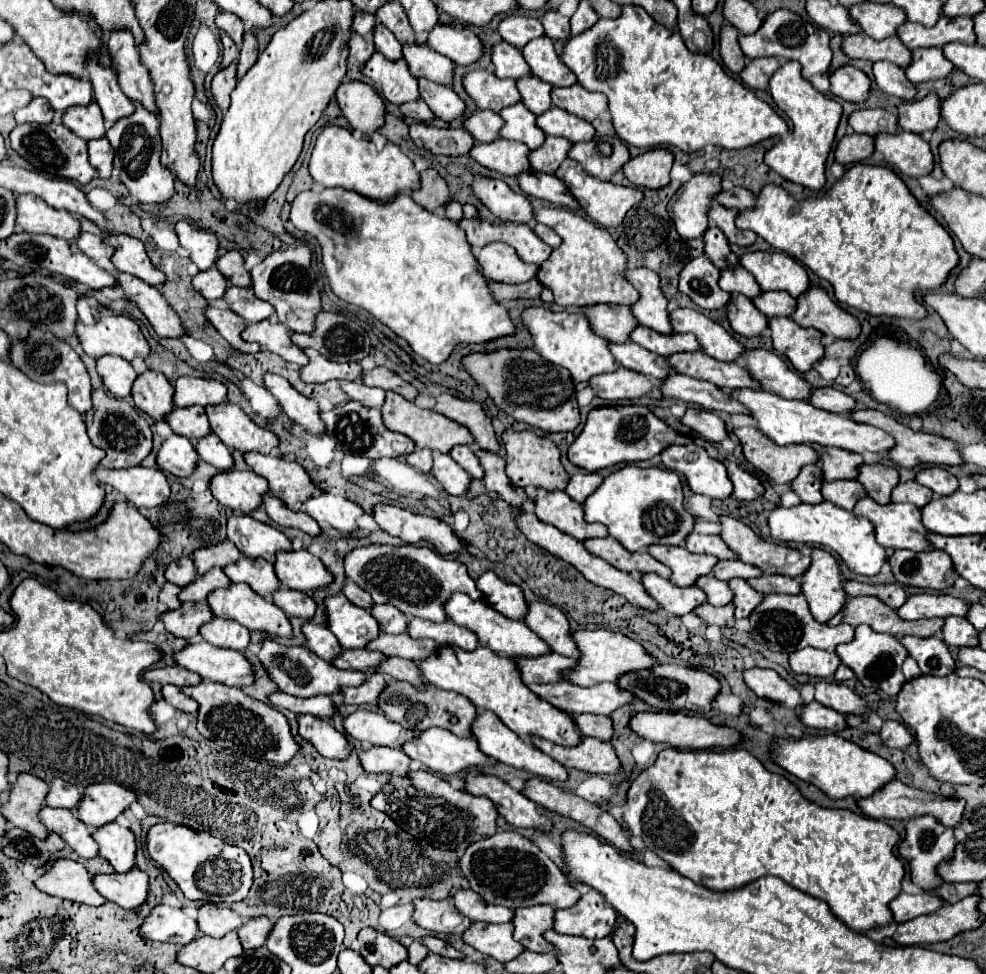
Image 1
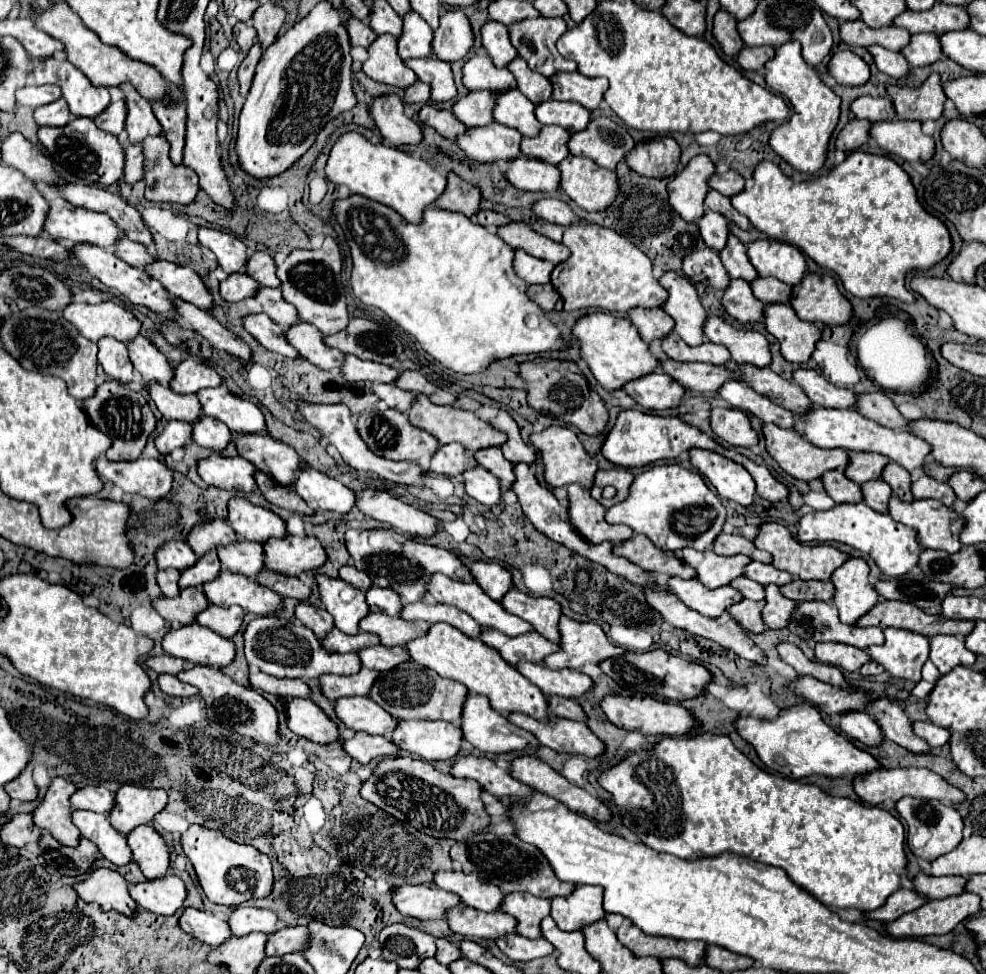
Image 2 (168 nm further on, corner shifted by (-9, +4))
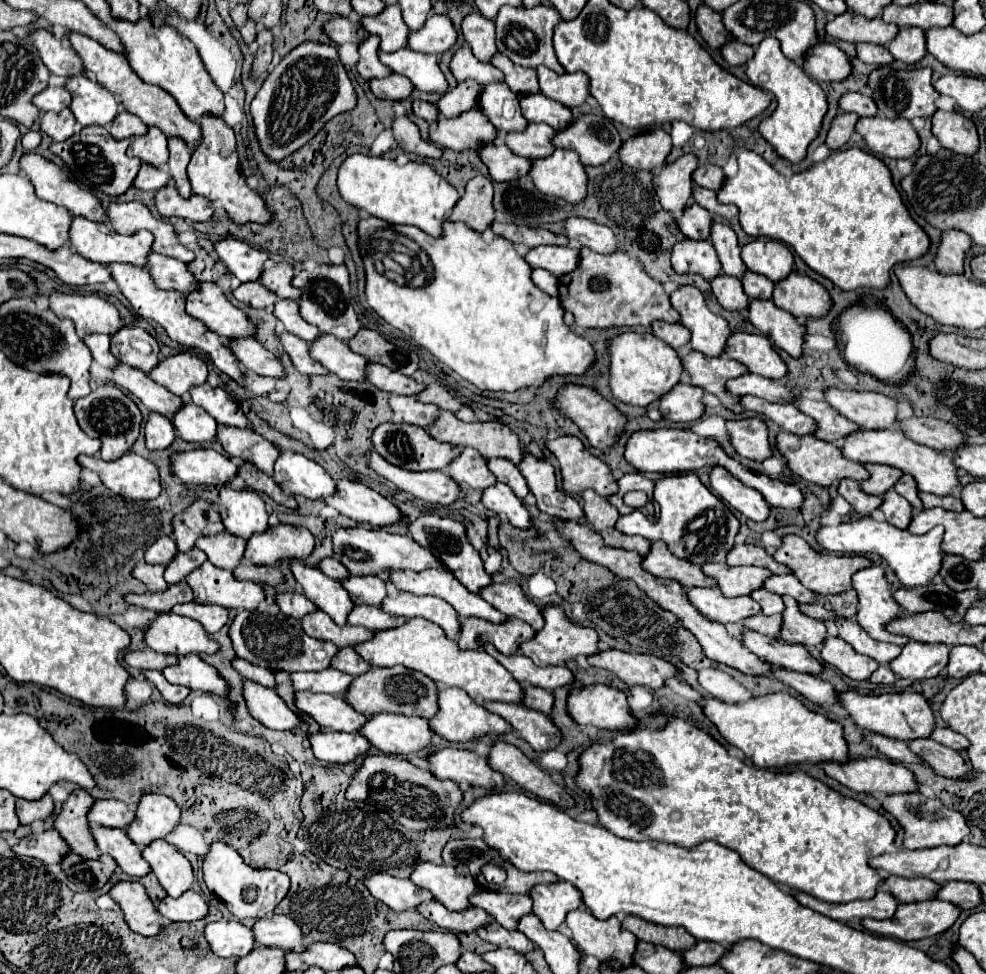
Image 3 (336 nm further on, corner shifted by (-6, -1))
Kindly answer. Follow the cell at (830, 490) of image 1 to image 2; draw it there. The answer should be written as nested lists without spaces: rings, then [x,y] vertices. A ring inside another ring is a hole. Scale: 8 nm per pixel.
[[[869,481],[863,485],[863,497],[865,497],[865,503],[879,511],[879,513],[887,513],[889,511],[889,499],[891,499],[893,491],[891,487],[885,483],[885,481]]]

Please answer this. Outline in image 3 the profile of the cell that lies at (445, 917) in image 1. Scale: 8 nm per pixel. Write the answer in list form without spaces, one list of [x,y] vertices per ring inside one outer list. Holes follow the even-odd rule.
[[[382,872],[364,878],[364,884],[376,900],[384,902],[394,912],[416,910],[422,902],[434,900],[434,896],[430,892],[418,888],[412,880],[394,878],[390,874],[382,874]]]

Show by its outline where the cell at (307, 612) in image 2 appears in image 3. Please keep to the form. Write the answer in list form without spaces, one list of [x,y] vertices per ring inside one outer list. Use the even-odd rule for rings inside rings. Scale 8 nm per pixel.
[[[278,594],[276,596],[276,604],[280,606],[280,610],[286,614],[286,616],[292,616],[296,620],[302,620],[304,616],[308,614],[314,614],[318,608],[302,594]]]

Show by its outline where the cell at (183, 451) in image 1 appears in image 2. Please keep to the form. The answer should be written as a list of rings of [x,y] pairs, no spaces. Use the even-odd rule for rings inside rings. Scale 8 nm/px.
[[[167,421],[165,429],[157,435],[155,447],[159,453],[169,455],[173,449],[183,447],[191,439],[191,425],[187,421]]]

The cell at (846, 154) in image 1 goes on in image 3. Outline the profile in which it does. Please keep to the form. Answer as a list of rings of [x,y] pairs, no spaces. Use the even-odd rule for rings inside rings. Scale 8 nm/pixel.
[[[838,114],[828,130],[826,146],[830,150],[840,150],[844,144],[848,144],[858,120],[860,120],[860,116],[854,116],[854,114]]]

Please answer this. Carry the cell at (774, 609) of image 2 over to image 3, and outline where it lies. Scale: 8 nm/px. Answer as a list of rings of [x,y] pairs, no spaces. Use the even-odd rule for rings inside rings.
[[[782,596],[784,612],[782,612],[782,630],[780,638],[784,642],[816,646],[824,642],[826,626],[820,620],[814,620],[802,612],[798,612],[798,602],[790,596]]]

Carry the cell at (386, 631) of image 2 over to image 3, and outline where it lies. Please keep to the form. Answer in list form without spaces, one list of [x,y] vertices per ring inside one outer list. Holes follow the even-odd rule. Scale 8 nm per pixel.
[[[354,606],[354,610],[348,616],[348,624],[354,626],[364,626],[372,632],[382,632],[386,628],[398,628],[406,624],[406,618],[402,616],[390,616],[380,608],[374,606]]]

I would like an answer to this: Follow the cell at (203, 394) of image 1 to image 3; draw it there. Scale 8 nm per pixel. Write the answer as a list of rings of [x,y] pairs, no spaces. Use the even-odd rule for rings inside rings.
[[[182,352],[176,356],[164,358],[152,372],[148,372],[148,376],[156,384],[170,390],[172,394],[186,396],[186,392],[192,386],[206,384],[208,368],[206,368],[204,360],[200,360],[198,356]]]

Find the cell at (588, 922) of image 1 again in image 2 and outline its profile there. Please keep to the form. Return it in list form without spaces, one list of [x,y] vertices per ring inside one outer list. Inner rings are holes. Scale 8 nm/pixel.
[[[577,885],[571,895],[551,899],[551,917],[561,931],[583,931],[585,925],[605,917],[603,889]]]

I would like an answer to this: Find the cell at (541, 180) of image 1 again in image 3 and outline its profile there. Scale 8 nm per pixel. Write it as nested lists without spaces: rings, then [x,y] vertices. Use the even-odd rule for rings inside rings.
[[[506,144],[482,146],[482,150],[478,154],[480,154],[482,162],[488,166],[492,180],[496,180],[496,182],[520,180],[520,178],[526,178],[530,172],[530,160],[520,158],[514,152],[510,152],[510,148],[506,148]]]

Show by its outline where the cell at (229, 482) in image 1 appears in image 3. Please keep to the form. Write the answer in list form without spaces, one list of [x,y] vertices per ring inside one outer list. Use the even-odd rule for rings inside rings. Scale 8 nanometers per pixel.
[[[198,448],[192,452],[172,454],[172,472],[184,484],[222,486],[238,474],[238,466],[212,448]]]

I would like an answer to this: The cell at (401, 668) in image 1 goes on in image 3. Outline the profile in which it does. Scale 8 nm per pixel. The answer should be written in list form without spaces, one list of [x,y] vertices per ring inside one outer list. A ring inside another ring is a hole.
[[[342,648],[338,652],[338,660],[334,660],[334,668],[350,676],[360,676],[366,674],[372,666],[354,648]]]

